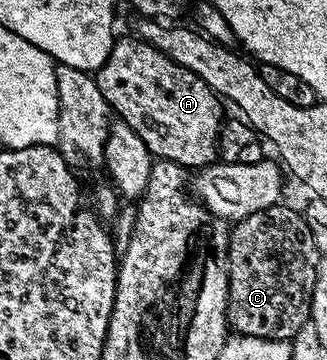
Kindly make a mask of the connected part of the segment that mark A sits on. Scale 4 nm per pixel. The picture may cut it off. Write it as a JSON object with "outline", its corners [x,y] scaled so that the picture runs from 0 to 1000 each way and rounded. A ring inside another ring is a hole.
{"outline":[[[398,94],[349,108],[327,172],[291,206],[300,250],[349,314],[413,361],[413,372],[446,397],[450,417],[471,436],[520,444],[569,472],[648,458],[670,433],[670,381],[682,364],[676,344],[679,281],[664,258],[621,228],[615,211],[547,183],[511,150],[498,150],[446,111]]]}

